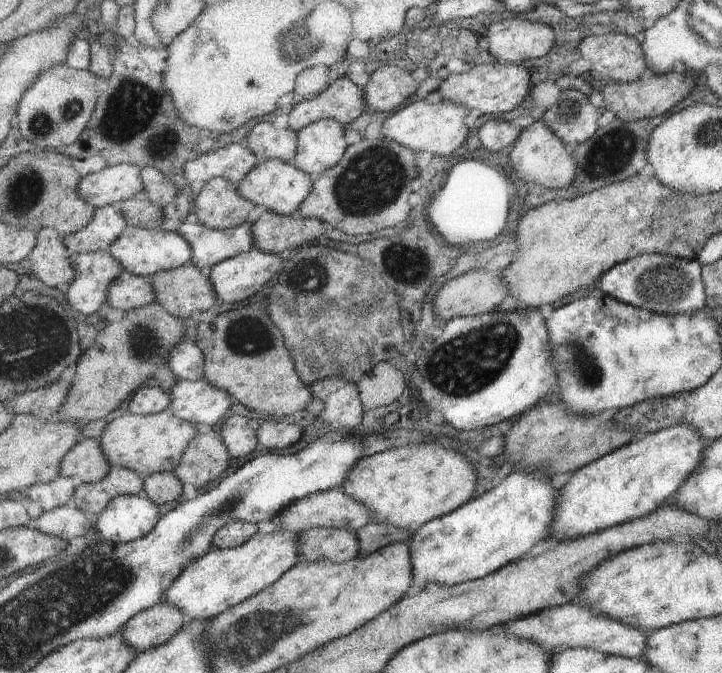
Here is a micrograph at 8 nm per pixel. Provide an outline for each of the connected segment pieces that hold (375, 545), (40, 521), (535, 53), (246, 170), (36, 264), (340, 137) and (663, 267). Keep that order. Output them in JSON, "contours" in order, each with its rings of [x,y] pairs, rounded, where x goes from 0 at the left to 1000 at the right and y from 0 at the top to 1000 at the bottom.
{"contours":[[[[511,777],[493,789],[500,807],[500,816],[496,817],[494,828],[500,831],[510,828],[530,813],[548,805],[565,805],[572,792],[573,788],[569,786],[554,786],[528,777]]],[[[96,749],[60,761],[48,776],[43,777],[43,785],[94,804],[115,799],[126,790],[129,782],[122,768],[123,765],[109,758],[104,749]]],[[[711,25],[681,34],[676,40],[676,77],[695,89],[733,89],[760,80],[769,51],[756,36]]],[[[331,212],[276,230],[267,241],[258,241],[255,262],[265,270],[289,270],[296,264],[313,264],[321,272],[332,272],[361,238],[345,220]]],[[[61,339],[51,345],[53,363],[37,383],[37,392],[46,407],[65,425],[79,429],[84,422],[97,422],[104,416],[105,404],[98,395],[94,368],[89,352],[75,339]]],[[[447,177],[417,193],[413,226],[403,244],[435,264],[467,247],[478,235],[482,220],[475,184],[464,177]]],[[[913,376],[875,380],[839,401],[830,416],[830,431],[848,444],[914,468],[960,467],[971,462],[978,452],[967,386],[942,385]]]]}

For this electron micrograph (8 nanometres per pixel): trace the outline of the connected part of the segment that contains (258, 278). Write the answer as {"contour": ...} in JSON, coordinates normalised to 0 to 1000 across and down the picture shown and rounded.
{"contour":[[[353,368],[296,395],[287,403],[287,409],[295,421],[296,431],[301,432],[305,450],[325,452],[356,437],[373,419],[373,415],[381,413],[392,397],[392,382],[393,379],[380,379]]]}

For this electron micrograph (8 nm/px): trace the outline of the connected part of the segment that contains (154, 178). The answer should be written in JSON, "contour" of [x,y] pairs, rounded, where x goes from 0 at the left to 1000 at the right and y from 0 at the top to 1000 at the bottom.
{"contour":[[[201,248],[195,256],[199,273],[199,287],[211,302],[219,308],[231,306],[240,300],[240,294],[249,285],[234,262],[229,262],[215,248]]]}

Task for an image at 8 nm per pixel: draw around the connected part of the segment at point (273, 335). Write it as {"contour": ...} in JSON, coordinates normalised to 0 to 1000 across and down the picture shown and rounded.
{"contour":[[[368,452],[338,455],[302,467],[291,480],[277,480],[273,487],[273,510],[283,523],[283,562],[296,575],[313,579],[342,608],[360,614],[366,621],[395,621],[409,612],[422,612],[434,597],[435,585],[418,566],[409,544],[406,527],[396,516],[391,490],[375,475]]]}

